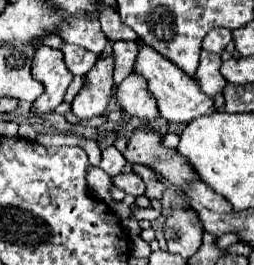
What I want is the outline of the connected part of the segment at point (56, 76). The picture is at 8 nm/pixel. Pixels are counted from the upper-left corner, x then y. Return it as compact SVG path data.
M39 47L35 51L35 57L33 57L31 75L37 81L43 81L43 87L45 87L43 95L33 103L33 107L41 113L55 111L55 107L63 101L65 89L73 81L73 75L67 69L59 49Z

